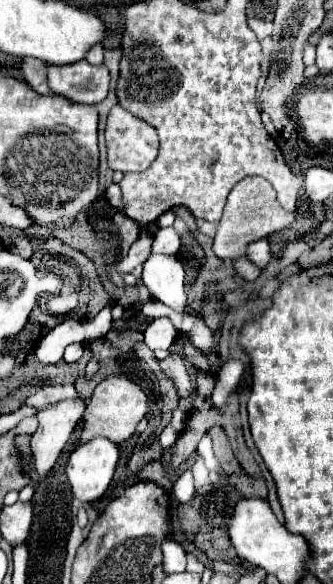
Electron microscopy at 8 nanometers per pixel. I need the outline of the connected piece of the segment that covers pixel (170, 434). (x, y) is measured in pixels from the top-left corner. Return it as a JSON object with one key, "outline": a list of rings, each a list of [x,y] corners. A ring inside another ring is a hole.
{"outline":[[[172,424],[164,426],[164,430],[162,430],[162,434],[160,434],[160,444],[162,444],[162,448],[170,448],[170,446],[176,442],[176,438],[178,438],[178,432],[174,430],[174,426],[172,426]]]}

